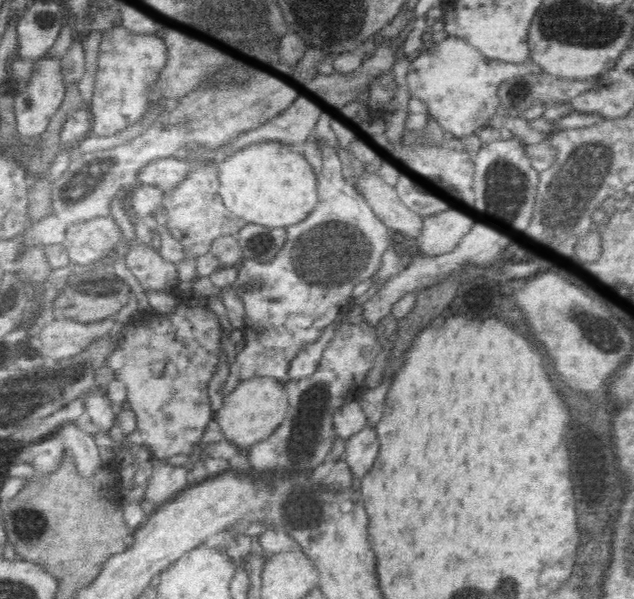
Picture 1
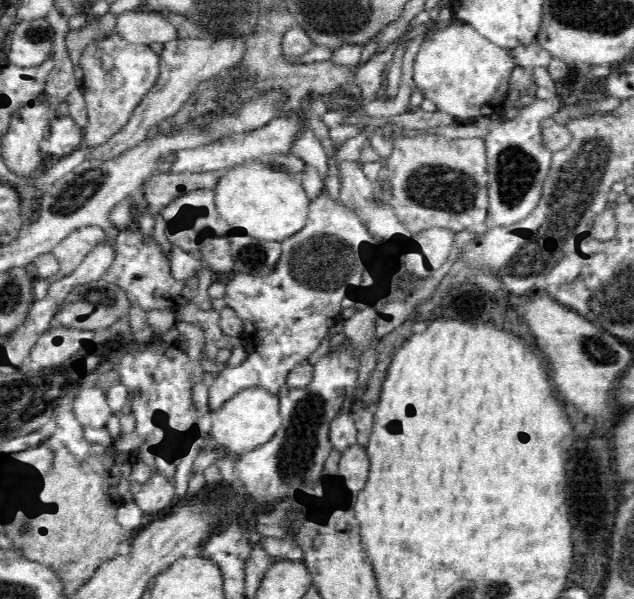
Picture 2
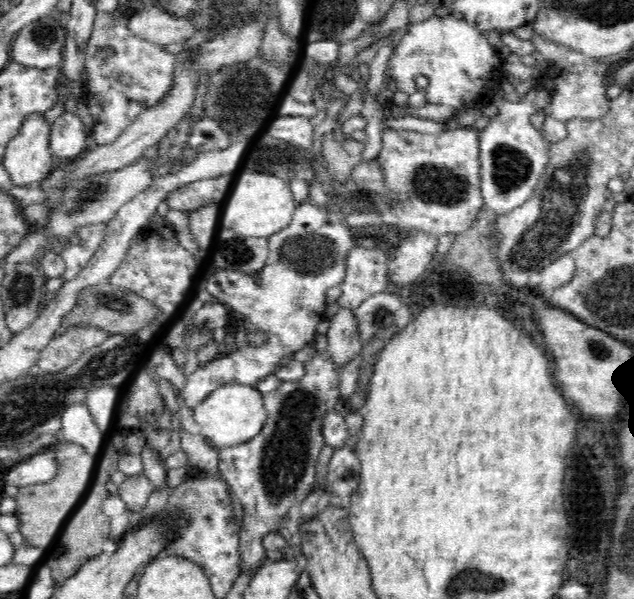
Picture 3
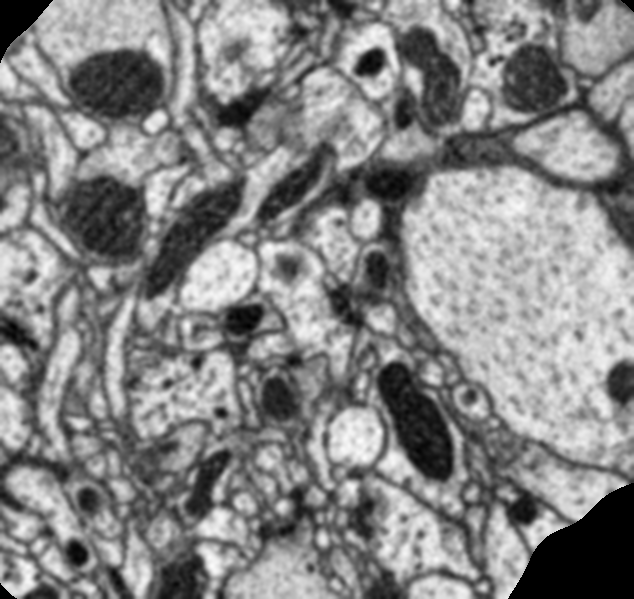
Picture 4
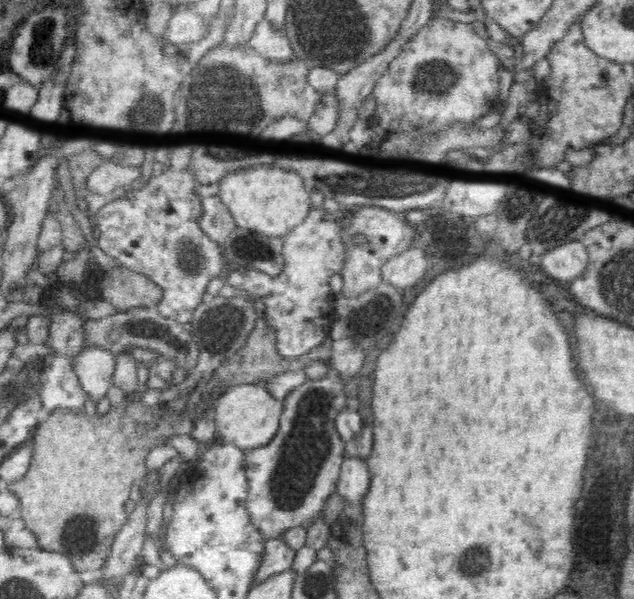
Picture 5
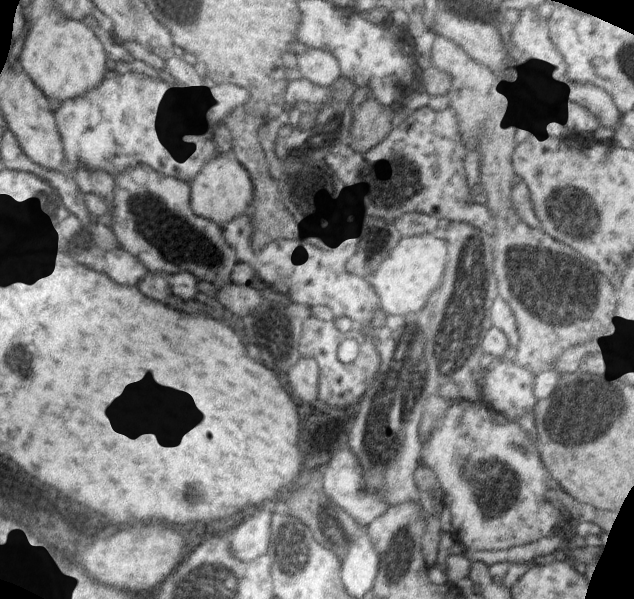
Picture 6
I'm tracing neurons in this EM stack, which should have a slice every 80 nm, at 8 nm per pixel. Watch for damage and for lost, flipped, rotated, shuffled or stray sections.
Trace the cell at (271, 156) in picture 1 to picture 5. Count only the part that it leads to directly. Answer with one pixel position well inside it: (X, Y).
(268, 202)

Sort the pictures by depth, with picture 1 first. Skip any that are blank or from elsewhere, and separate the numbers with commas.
1, 2, 3, 4, 5, 6

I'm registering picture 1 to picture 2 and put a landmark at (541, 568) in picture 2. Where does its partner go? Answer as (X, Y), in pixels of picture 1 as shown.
(548, 556)

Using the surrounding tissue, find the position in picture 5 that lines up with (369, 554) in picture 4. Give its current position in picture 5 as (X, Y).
(173, 510)

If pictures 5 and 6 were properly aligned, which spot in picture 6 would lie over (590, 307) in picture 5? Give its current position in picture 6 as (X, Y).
(202, 545)

